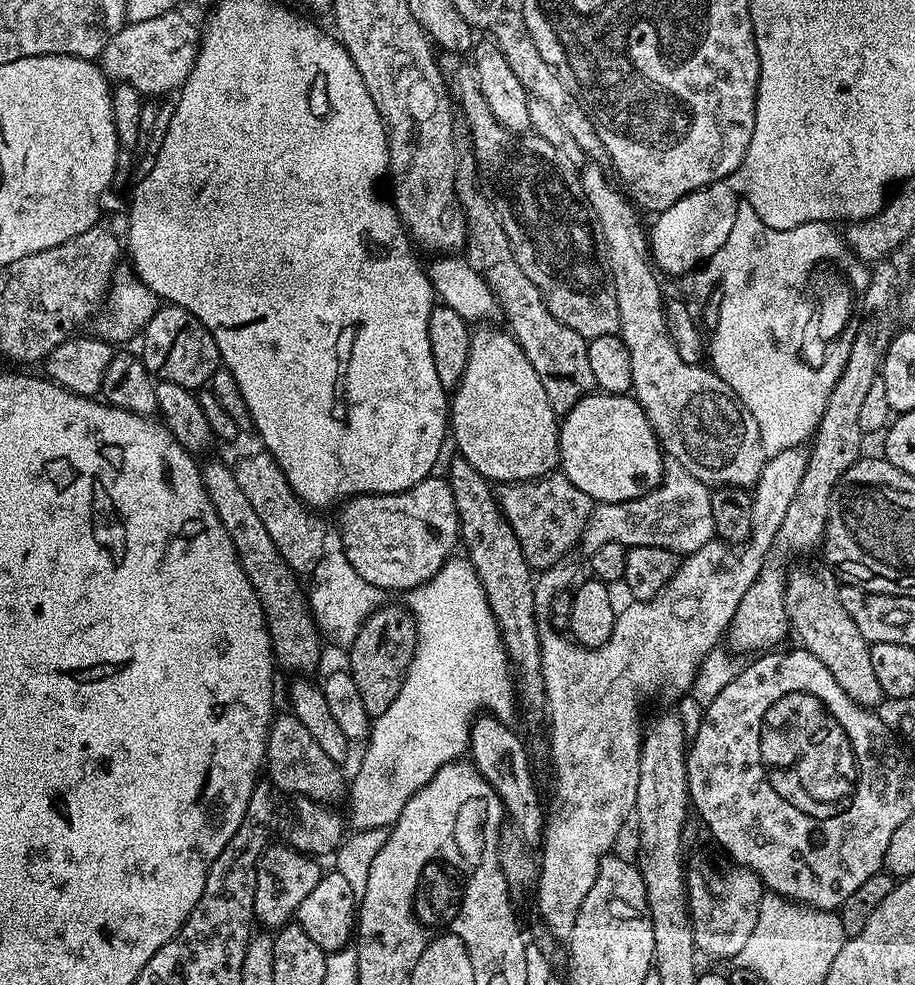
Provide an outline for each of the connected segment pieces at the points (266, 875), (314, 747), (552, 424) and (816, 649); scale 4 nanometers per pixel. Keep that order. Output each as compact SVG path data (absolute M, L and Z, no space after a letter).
M283 842L273 843L264 852L263 858L256 867L256 885L254 886L254 906L252 915L260 920L265 929L279 930L295 917L298 906L302 906L302 898L318 886L322 875L321 861L289 848Z
M291 714L277 715L268 727L268 745L264 751L266 776L277 793L299 794L318 800L322 804L335 805L335 800L343 801L346 796L346 776L340 773L341 765L332 761L315 742L310 730L298 722Z
M480 326L472 332L472 341L470 342L470 358L466 358L466 370L462 374L460 384L451 393L450 396L450 440L456 443L455 451L478 474L482 474L490 482L499 482L500 484L513 484L519 480L537 480L543 476L548 476L557 471L560 463L560 426L558 423L558 414L550 406L550 398L546 398L546 390L542 390L542 378L538 378L538 370L526 358L526 354L521 350L520 343L512 336L511 332L500 328L488 328L492 326Z
M793 567L789 571L788 585L784 587L789 625L800 635L799 643L804 651L814 654L814 658L834 674L834 680L846 690L850 699L863 708L875 709L875 704L885 703L886 697L870 662L870 645L842 607L841 585L836 573L820 568Z

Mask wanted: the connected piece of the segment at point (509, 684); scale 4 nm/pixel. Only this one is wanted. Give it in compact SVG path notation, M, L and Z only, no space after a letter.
M453 555L438 570L438 574L434 574L434 578L430 578L422 586L418 586L407 593L406 600L408 600L406 601L406 607L413 622L416 624L416 653L410 662L406 678L402 682L402 690L398 690L398 698L394 698L394 702L390 702L390 710L386 710L386 714L375 717L371 721L370 735L363 745L363 748L365 747L364 757L360 760L360 769L357 770L356 777L353 780L351 777L350 791L346 796L347 803L352 803L351 827L360 831L388 828L395 824L397 818L402 814L406 802L410 802L410 798L414 798L414 794L418 794L418 790L422 790L422 786L426 786L426 782L430 782L430 778L434 778L434 774L438 774L438 770L442 766L459 761L463 757L460 755L463 752L465 755L469 751L468 733L472 731L472 722L477 719L481 710L508 722L511 721L512 704L514 708L514 673L510 667L508 653L504 651L504 643L500 637L500 628L497 626L494 614L490 610L490 602L486 598L486 590L482 590L482 582L478 578L472 563L463 555Z

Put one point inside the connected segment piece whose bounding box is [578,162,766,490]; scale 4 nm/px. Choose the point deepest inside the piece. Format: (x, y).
(700, 423)

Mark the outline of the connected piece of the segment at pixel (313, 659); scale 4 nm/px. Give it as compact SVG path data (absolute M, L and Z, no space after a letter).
M212 460L207 465L201 467L200 473L204 479L204 489L208 491L210 502L222 522L226 526L226 534L230 534L232 544L236 547L236 553L240 559L240 565L244 567L244 572L248 576L248 581L254 586L256 597L260 599L260 605L264 611L264 622L272 639L272 654L277 665L280 664L292 674L312 674L315 670L320 656L322 654L322 634L316 625L316 619L312 616L312 609L308 607L308 597L305 589L300 588L298 576L292 571L286 561L283 560L282 554L279 553L278 547L262 526L261 519L258 518L256 511L250 506L249 499L242 494L241 487L235 481L235 474L231 467L226 466L220 460Z

